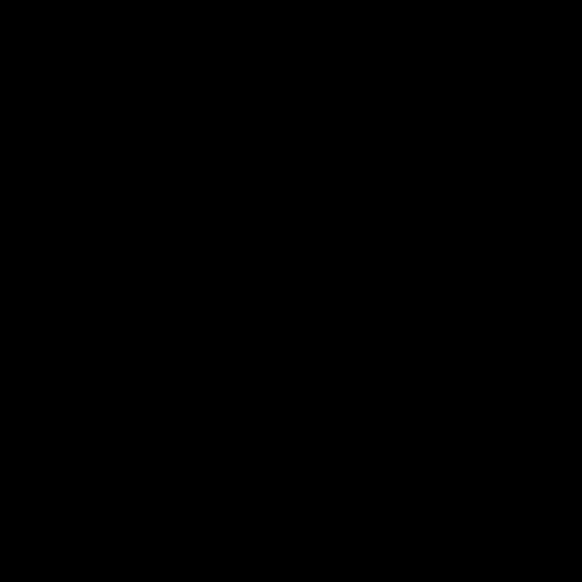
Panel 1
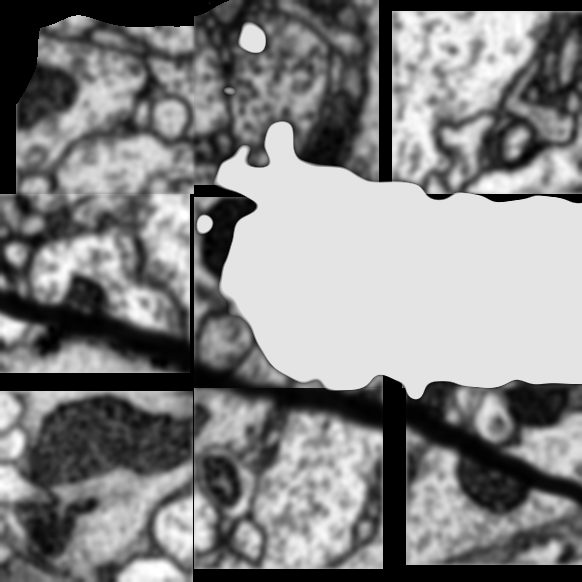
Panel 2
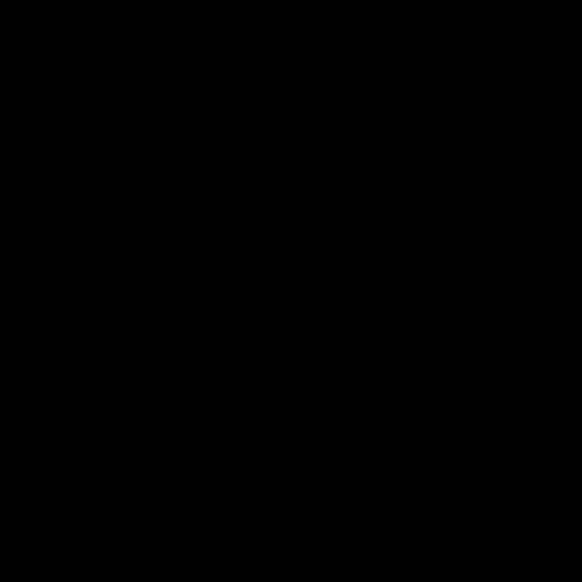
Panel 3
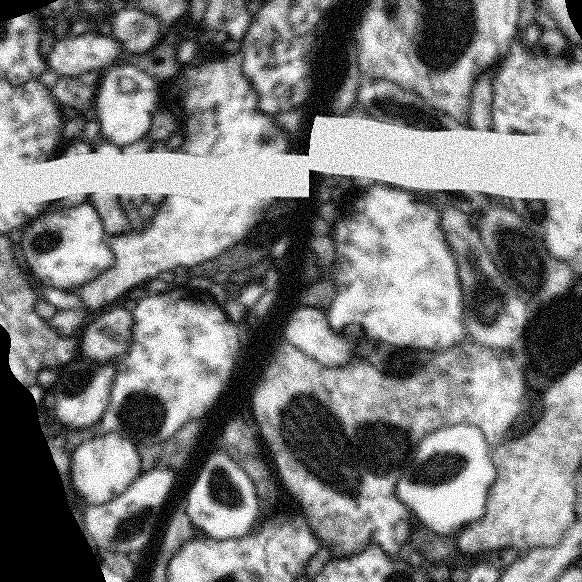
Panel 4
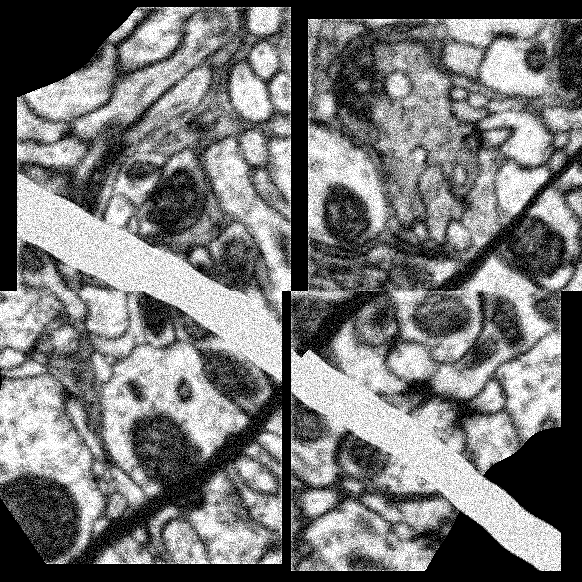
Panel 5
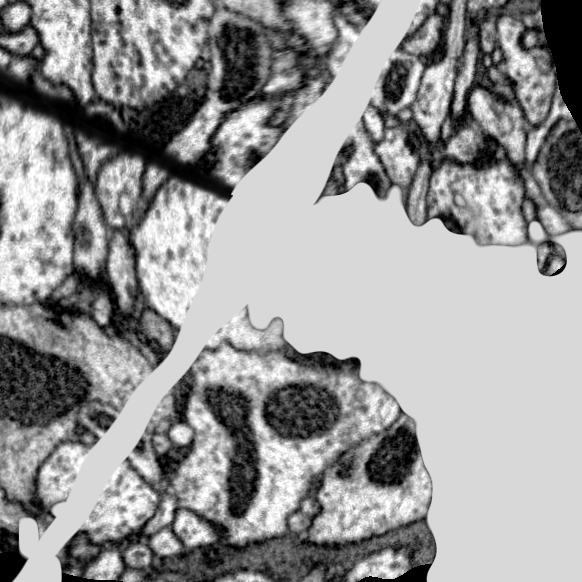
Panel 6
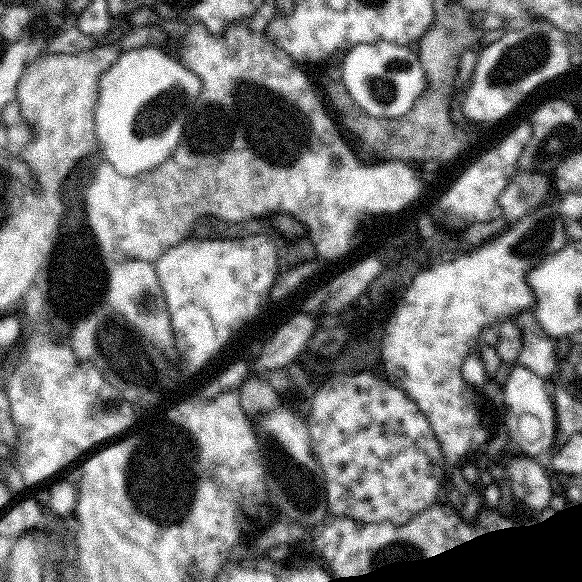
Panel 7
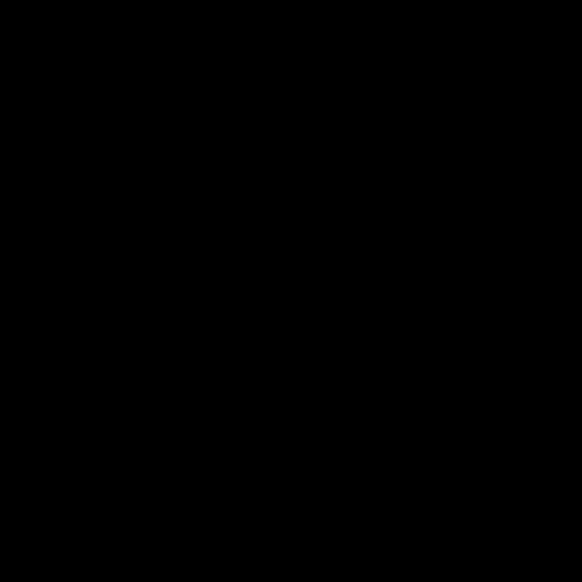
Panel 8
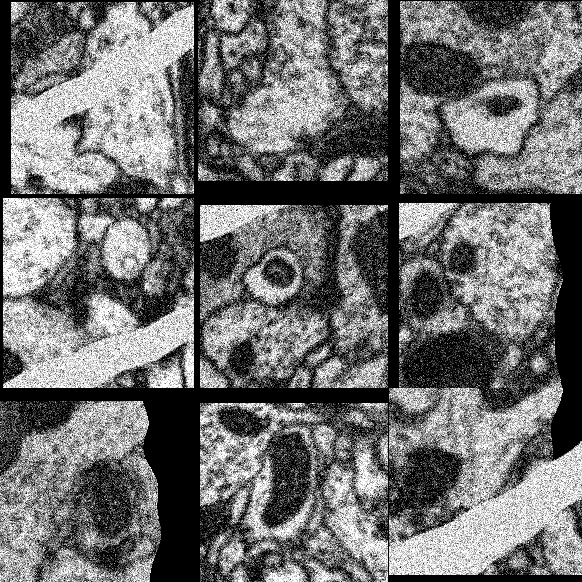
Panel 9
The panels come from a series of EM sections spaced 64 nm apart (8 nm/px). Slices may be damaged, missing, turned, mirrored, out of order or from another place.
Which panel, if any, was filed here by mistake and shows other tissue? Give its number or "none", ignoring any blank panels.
5

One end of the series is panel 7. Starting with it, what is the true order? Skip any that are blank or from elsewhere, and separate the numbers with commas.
7, 4, 9, 6, 2

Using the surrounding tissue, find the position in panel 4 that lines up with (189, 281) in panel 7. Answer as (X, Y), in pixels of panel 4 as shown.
(433, 320)

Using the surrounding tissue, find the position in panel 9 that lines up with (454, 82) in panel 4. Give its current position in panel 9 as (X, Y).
(395, 534)

